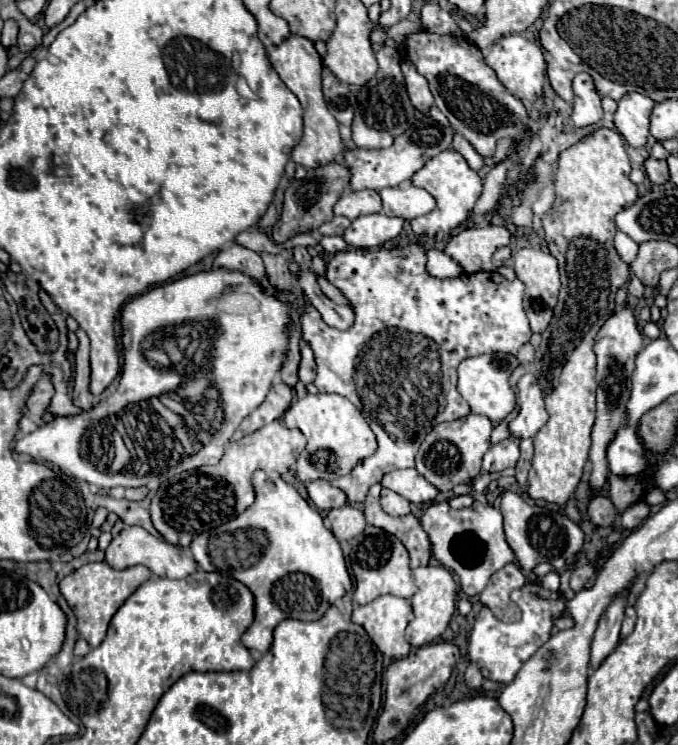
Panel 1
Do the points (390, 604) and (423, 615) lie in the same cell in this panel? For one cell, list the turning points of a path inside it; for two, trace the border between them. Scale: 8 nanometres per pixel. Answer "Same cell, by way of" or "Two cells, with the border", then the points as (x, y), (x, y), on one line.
Two cells, with the border (410, 601), (413, 609), (413, 619), (406, 627), (405, 638), (412, 646), (412, 649)

